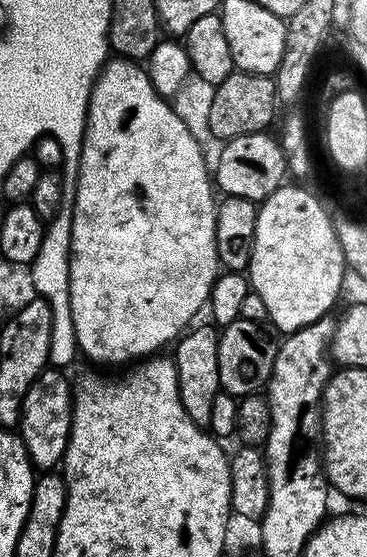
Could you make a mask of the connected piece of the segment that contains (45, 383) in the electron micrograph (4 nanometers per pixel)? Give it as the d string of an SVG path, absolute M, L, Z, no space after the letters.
M46 369L32 384L24 398L20 413L18 434L25 443L33 464L40 469L52 469L61 462L68 448L68 438L72 432L73 384L64 380L65 372L60 369Z

